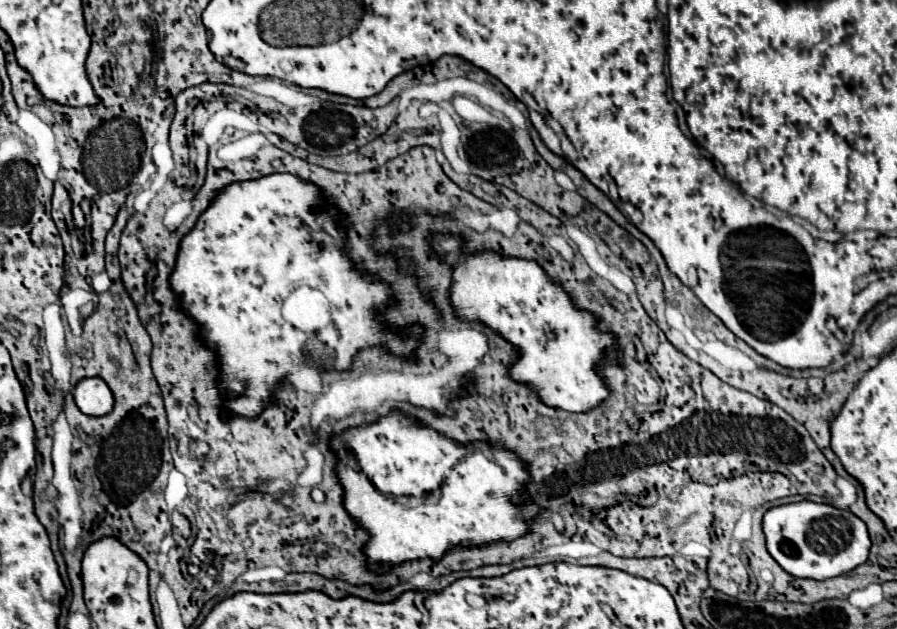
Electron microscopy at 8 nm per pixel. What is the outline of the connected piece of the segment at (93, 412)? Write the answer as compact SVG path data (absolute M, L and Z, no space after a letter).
M82 378L74 386L74 400L88 416L104 416L114 406L114 396L102 378Z

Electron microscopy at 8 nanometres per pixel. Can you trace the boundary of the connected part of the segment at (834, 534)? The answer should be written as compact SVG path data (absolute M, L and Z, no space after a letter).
M810 500L770 508L764 514L764 536L770 556L794 578L828 580L848 574L868 560L870 538L866 524L848 510Z

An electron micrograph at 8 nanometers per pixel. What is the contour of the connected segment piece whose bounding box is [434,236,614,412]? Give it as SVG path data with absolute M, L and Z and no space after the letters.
M436 236L434 250L446 254L446 260L454 266L454 286L452 286L452 302L456 312L468 320L480 320L486 326L494 328L520 348L520 360L512 366L510 374L518 382L528 382L536 388L540 398L548 406L556 406L568 412L586 412L598 406L608 398L608 390L602 380L592 370L602 358L604 348L614 344L612 334L602 334L596 330L596 320L590 312L580 312L572 306L566 292L556 286L546 272L536 264L520 258L502 258L498 254L480 252L480 254L462 254L460 242L452 236Z

